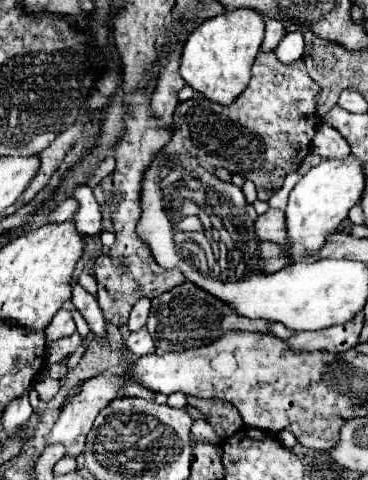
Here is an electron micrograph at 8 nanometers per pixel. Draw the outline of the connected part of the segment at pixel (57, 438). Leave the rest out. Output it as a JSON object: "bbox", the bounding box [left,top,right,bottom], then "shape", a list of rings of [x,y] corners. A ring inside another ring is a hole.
{"bbox":[46,372,118,458],"shape":[[[102,372],[94,378],[90,378],[88,382],[82,384],[82,390],[62,408],[60,412],[60,418],[56,420],[54,428],[50,430],[50,434],[46,436],[46,446],[52,446],[52,444],[62,444],[66,448],[66,456],[68,458],[78,458],[84,450],[84,440],[92,428],[92,422],[94,418],[98,416],[98,412],[102,410],[102,406],[110,404],[116,394],[118,394],[118,380],[114,378],[112,372]]]}

